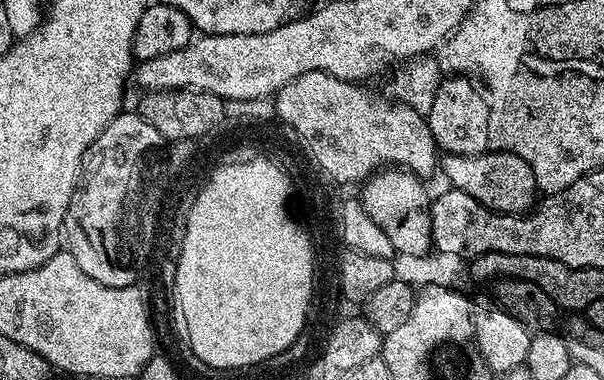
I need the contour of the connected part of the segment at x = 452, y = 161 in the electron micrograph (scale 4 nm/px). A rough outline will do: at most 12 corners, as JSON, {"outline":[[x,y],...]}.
{"outline":[[515,152],[445,154],[452,189],[500,214],[539,198],[533,166]]}

